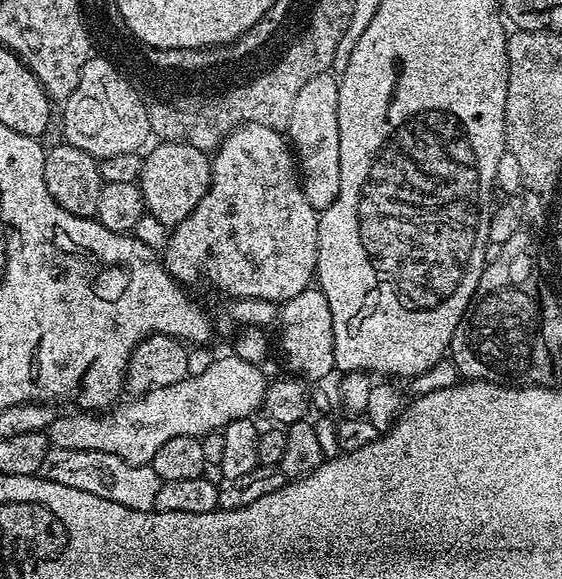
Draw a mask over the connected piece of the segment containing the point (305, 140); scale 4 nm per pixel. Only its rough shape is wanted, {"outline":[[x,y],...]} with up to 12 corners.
{"outline":[[315,79],[289,137],[319,213],[339,197],[338,83]]}

